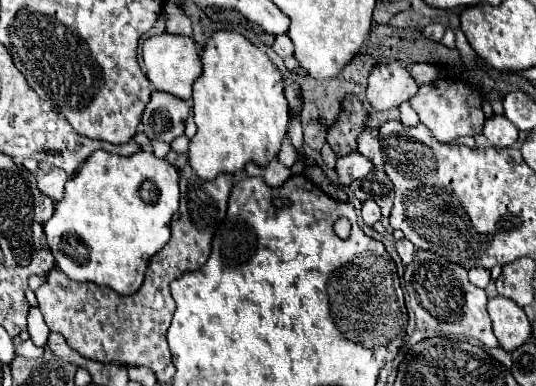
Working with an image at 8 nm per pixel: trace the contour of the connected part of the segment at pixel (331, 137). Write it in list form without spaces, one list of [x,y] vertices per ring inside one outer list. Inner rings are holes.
[[[348,94],[334,126],[328,130],[328,144],[336,156],[346,156],[358,150],[358,134],[368,129],[368,112],[355,94]]]

